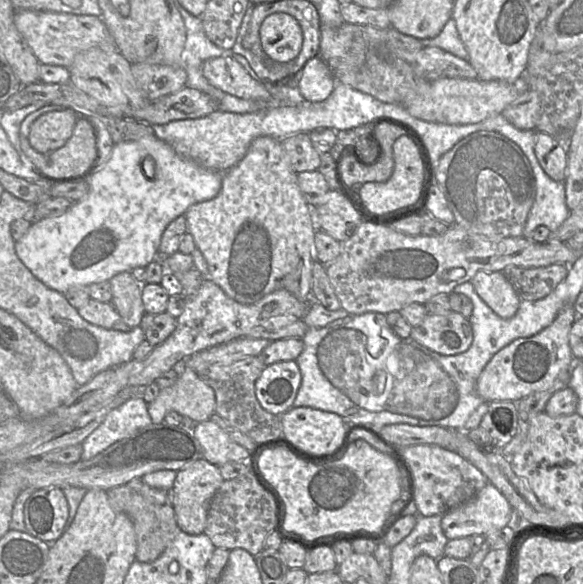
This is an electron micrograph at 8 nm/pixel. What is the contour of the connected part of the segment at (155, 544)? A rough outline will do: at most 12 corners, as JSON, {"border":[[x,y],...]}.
{"border":[[127,485],[107,491],[133,522],[136,561],[156,560],[177,535],[173,507]]}

